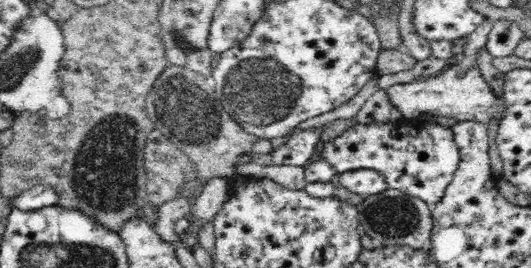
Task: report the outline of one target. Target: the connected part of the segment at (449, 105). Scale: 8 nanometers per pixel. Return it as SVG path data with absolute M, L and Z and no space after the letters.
M487 18L476 27L473 34L467 35L467 42L463 46L465 58L458 61L456 66L447 68L445 72L437 76L426 79L419 79L410 83L398 83L390 86L386 90L392 105L402 113L403 117L415 120L422 115L442 115L461 121L476 121L488 125L492 117L501 117L505 114L503 98L496 96L482 78L476 55L487 41L493 24Z

